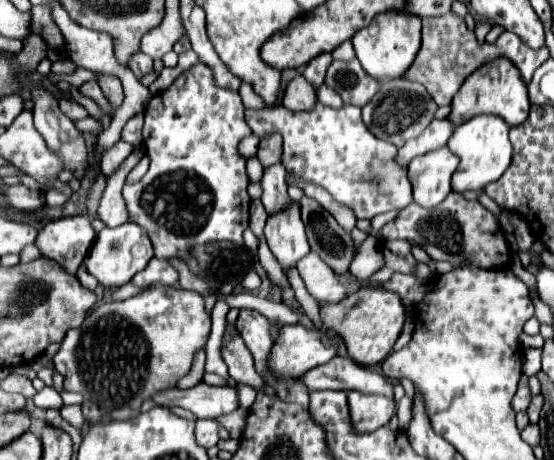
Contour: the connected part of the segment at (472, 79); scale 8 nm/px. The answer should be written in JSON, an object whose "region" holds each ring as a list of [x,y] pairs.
{"region":[[[495,58],[487,64],[483,64],[481,68],[477,68],[459,88],[459,92],[455,94],[455,100],[451,104],[451,122],[453,124],[463,124],[467,120],[471,120],[473,116],[479,114],[497,114],[509,120],[511,126],[521,124],[527,120],[529,116],[529,108],[531,108],[531,100],[529,100],[529,92],[527,92],[527,82],[521,78],[519,70],[511,64],[511,60],[507,58]]]}

